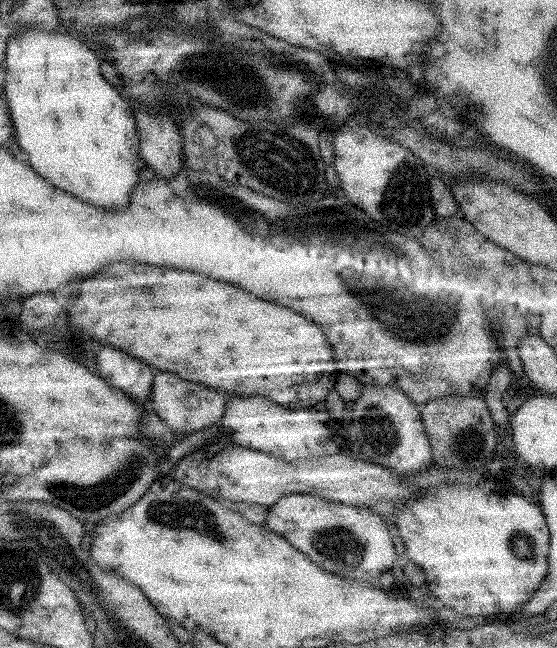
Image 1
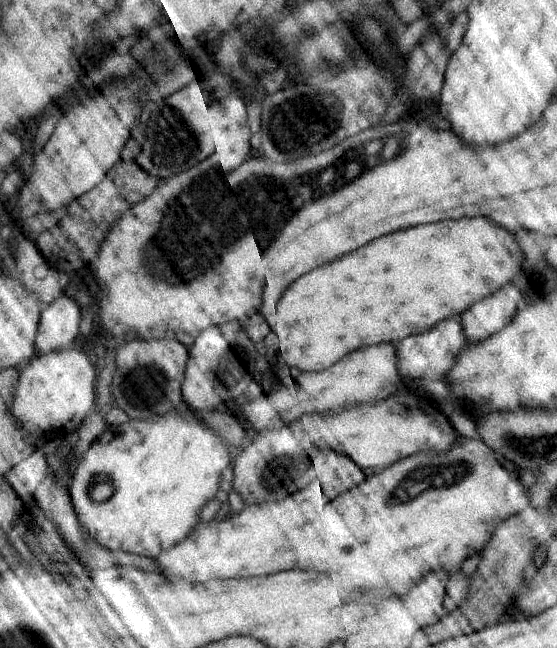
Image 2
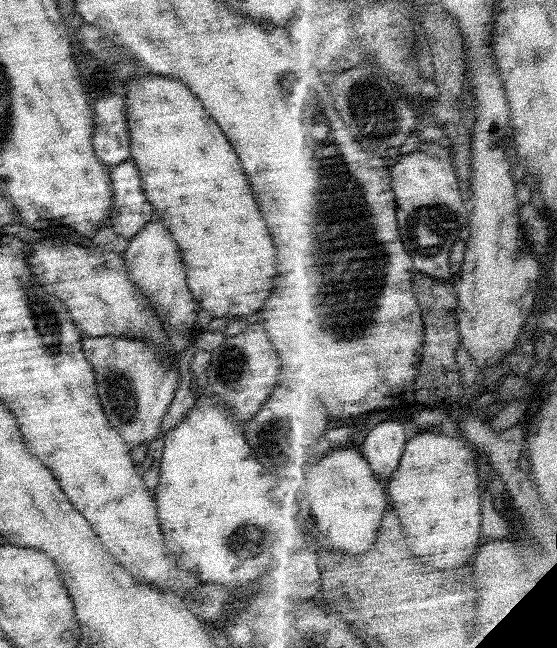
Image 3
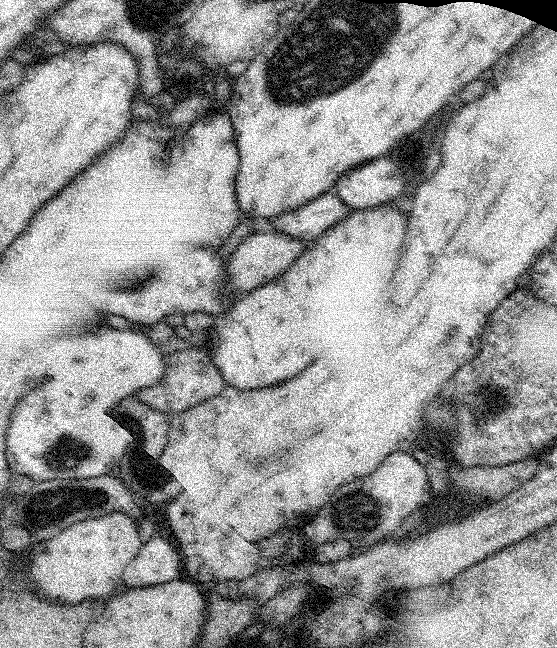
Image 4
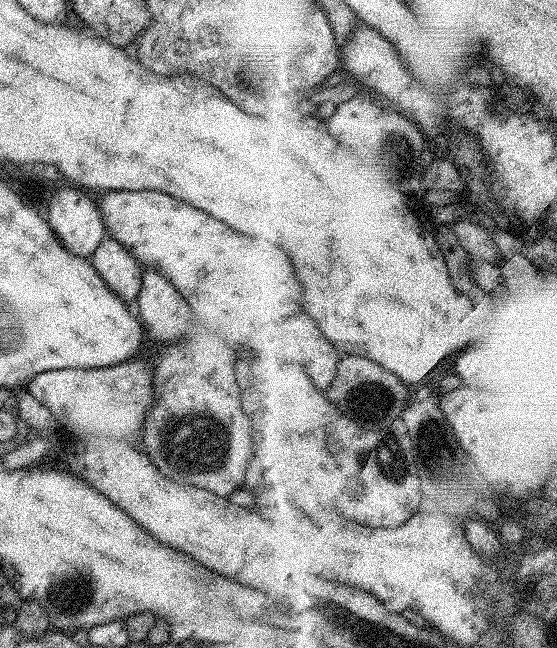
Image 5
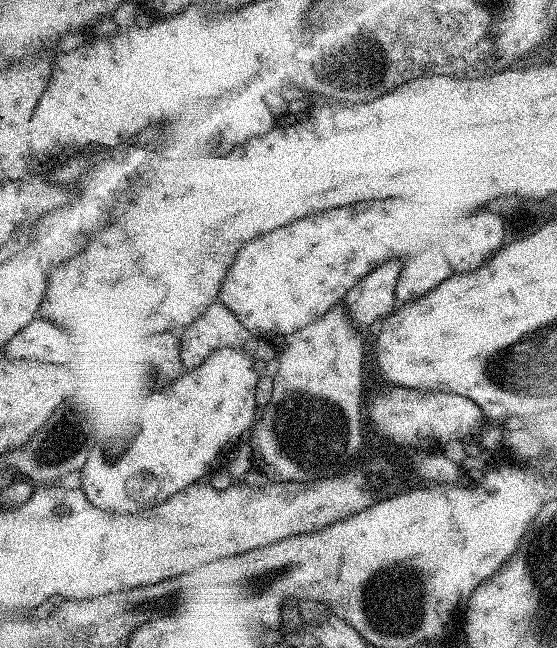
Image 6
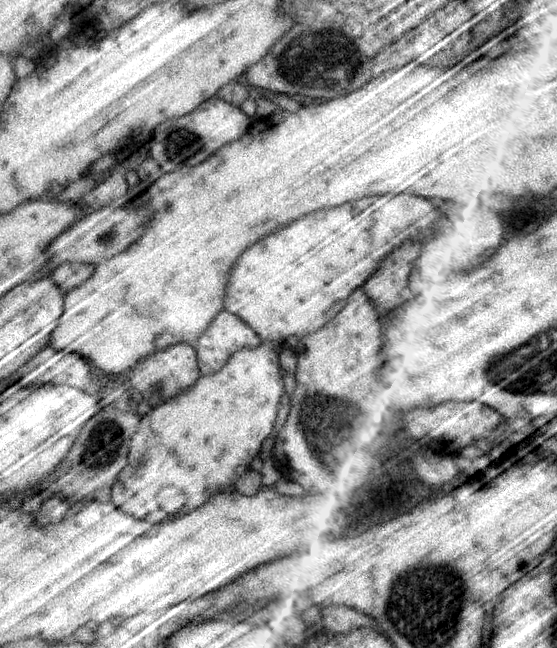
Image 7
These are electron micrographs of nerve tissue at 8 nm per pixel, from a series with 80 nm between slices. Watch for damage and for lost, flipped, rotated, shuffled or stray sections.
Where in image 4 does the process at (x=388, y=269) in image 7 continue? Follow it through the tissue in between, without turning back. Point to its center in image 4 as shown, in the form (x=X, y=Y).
(x=259, y=257)

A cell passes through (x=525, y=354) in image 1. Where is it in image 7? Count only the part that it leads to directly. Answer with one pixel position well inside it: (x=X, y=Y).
(x=54, y=367)

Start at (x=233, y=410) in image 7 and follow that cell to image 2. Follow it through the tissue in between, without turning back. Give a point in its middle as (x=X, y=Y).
(x=140, y=489)

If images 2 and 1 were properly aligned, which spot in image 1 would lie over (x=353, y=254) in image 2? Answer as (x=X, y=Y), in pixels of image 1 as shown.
(x=255, y=294)

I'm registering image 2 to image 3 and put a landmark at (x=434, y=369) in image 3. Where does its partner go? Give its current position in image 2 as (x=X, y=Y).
(x=74, y=236)

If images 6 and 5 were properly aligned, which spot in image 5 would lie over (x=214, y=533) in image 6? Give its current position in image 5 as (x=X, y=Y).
(x=265, y=562)

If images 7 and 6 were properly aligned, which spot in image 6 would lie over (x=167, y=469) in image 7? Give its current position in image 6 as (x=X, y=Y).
(x=140, y=456)

